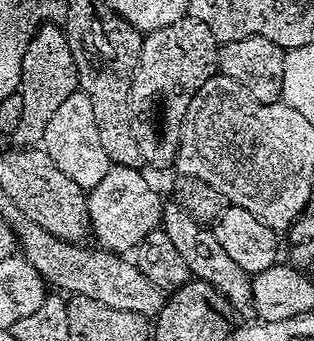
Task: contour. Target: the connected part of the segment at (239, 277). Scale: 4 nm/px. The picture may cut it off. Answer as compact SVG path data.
M167 202L163 206L161 230L169 234L169 239L173 241L173 246L181 254L185 266L189 266L194 279L212 284L222 294L224 301L228 305L231 303L237 311L248 311L251 308L252 273L241 270L241 266L237 266L237 262L233 262L233 258L225 254L225 249L217 243L214 231L208 225L194 220L177 202Z

